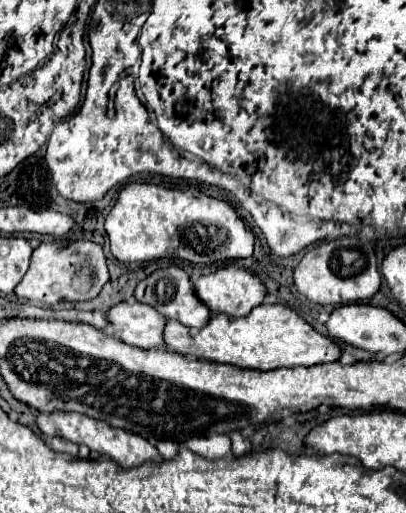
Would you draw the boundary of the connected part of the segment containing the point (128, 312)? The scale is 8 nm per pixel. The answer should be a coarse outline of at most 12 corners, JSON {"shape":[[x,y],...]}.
{"shape":[[118,303],[108,321],[140,349],[166,349],[166,317],[142,303]]}

